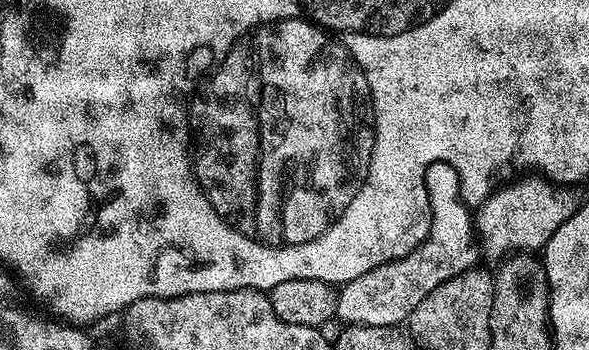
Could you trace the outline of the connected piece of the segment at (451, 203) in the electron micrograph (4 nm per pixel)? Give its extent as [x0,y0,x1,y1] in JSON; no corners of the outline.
[338,162,481,326]

